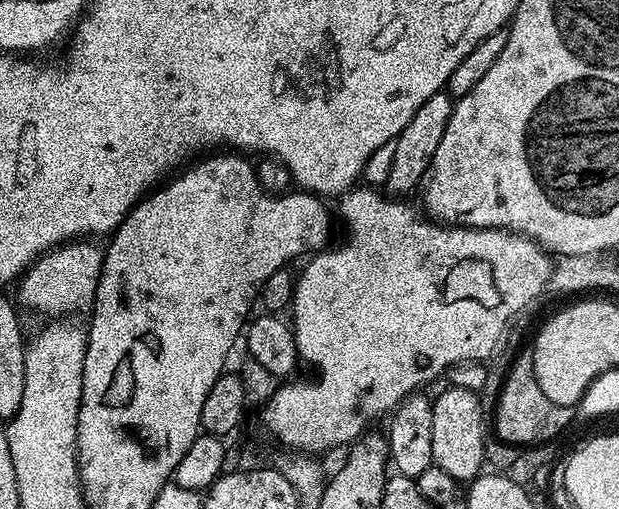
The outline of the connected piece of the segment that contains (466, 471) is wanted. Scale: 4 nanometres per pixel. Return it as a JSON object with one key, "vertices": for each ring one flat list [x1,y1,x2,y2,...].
{"vertices":[[449,386,433,400,431,414,431,450,433,463,447,470,451,478,472,482,482,475,487,441,487,416,481,413,481,400,469,386]]}

